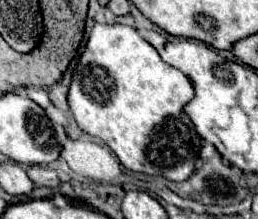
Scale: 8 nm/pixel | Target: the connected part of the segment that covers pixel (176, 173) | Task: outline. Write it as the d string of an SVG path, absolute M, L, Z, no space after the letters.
M95 23L87 45L79 57L77 67L73 69L73 79L67 93L67 103L77 125L105 141L105 145L119 157L121 165L131 171L161 175L169 181L185 181L199 161L199 149L203 139L197 135L191 119L183 111L183 105L193 99L191 81L175 67L167 65L155 47L151 47L139 33L121 23Z

